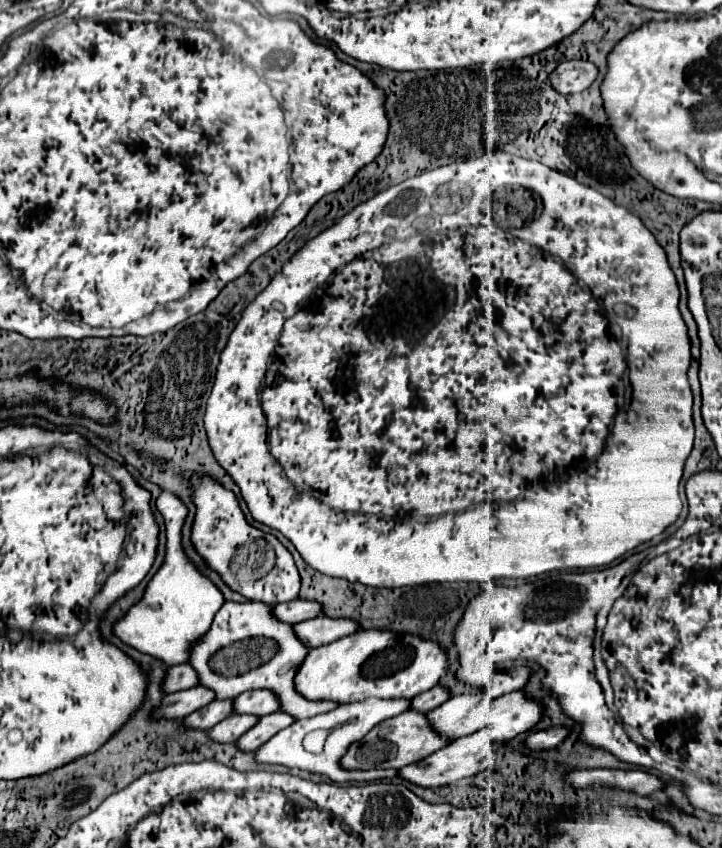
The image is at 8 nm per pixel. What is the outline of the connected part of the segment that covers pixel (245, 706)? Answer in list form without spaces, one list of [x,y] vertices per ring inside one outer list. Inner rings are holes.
[[[249,690],[235,698],[233,710],[237,714],[265,716],[281,710],[281,706],[277,702],[277,694],[271,694],[271,690]]]

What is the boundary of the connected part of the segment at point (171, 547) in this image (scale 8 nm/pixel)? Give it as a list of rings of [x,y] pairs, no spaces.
[[[161,492],[157,498],[157,508],[165,518],[165,534],[167,534],[167,554],[165,564],[155,574],[155,578],[147,584],[147,592],[139,604],[135,604],[125,618],[115,624],[115,634],[129,646],[161,658],[167,664],[183,664],[189,660],[189,650],[193,650],[193,642],[203,638],[209,632],[213,616],[225,604],[221,590],[203,576],[197,566],[189,560],[183,550],[183,524],[189,514],[189,508],[171,492]]]

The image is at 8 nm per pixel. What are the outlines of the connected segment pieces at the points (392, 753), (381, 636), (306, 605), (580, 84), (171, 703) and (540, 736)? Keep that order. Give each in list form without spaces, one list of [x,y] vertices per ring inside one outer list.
[[[409,710],[395,718],[389,718],[377,724],[361,742],[353,744],[341,760],[341,766],[347,770],[371,770],[371,768],[405,768],[429,754],[445,748],[451,740],[443,734],[437,734],[429,726],[429,718],[425,712]]]
[[[359,630],[323,648],[311,650],[297,670],[297,692],[309,700],[335,700],[339,704],[365,698],[415,698],[431,690],[447,674],[447,648],[425,642],[415,634],[393,634],[389,630]]]
[[[293,600],[293,602],[283,602],[279,606],[273,606],[273,612],[279,620],[283,622],[305,622],[311,618],[323,616],[321,604],[317,602],[305,602],[305,600]]]
[[[569,60],[557,66],[557,70],[551,74],[551,84],[561,94],[573,94],[587,90],[595,82],[597,74],[599,70],[593,62]]]
[[[195,686],[189,690],[167,694],[163,698],[163,706],[155,712],[155,716],[185,718],[187,714],[193,714],[193,710],[201,710],[201,706],[207,706],[213,700],[213,690],[205,690],[205,686]]]
[[[551,726],[547,730],[539,730],[527,738],[527,746],[531,750],[549,750],[557,748],[567,736],[569,736],[569,726]]]

